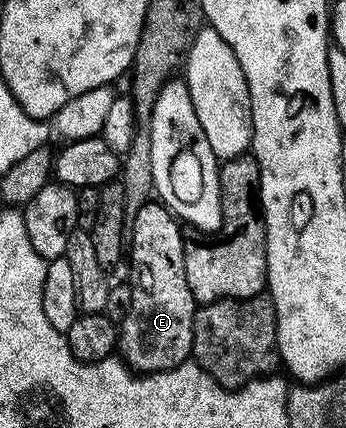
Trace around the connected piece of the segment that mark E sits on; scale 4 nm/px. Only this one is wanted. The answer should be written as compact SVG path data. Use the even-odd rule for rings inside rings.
M149 199L130 217L130 257L132 253L132 298L128 314L118 325L118 353L125 365L137 374L164 373L189 360L192 352L192 314L198 306L186 283L184 239L186 233L175 213L156 199Z

